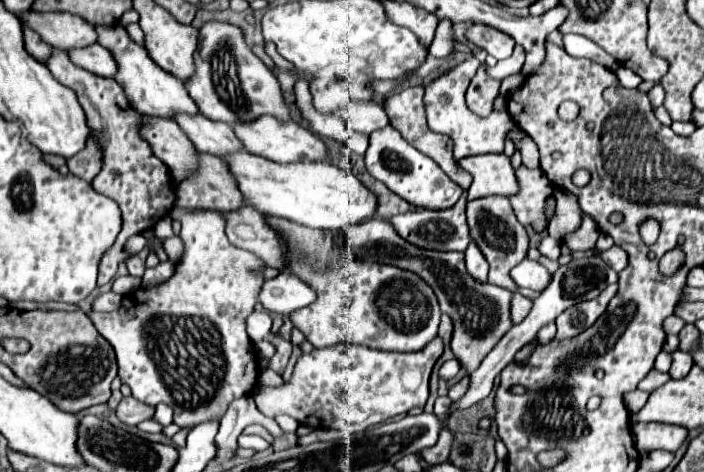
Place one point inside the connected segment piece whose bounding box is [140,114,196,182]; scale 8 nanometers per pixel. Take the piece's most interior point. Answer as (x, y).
(169, 143)

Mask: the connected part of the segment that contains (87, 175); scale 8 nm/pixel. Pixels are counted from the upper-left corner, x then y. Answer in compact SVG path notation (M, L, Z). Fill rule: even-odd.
M88 134L86 148L68 158L68 168L72 174L92 182L92 178L102 170L102 150L98 150L98 142L94 142L94 134Z

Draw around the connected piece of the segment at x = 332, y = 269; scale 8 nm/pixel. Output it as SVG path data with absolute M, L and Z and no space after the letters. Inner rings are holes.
M266 216L266 220L274 224L278 234L286 234L286 254L290 254L290 266L280 272L294 274L314 286L316 300L290 314L292 324L314 348L354 342L388 352L416 352L438 334L442 312L436 294L426 282L422 282L422 278L418 278L418 274L410 274L398 266L346 258L342 250L334 250L334 246L326 242L330 234L342 234L342 230L314 230L274 216ZM310 232L322 232L322 236L314 236L310 240Z

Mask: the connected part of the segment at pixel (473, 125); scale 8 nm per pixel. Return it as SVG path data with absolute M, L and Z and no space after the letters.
M468 58L461 64L448 70L446 74L438 76L426 86L424 94L424 104L426 104L426 114L428 114L428 126L434 132L442 132L452 138L454 142L454 160L458 162L460 158L466 156L476 156L476 154L500 154L504 152L504 138L506 132L514 126L512 118L508 112L492 112L488 118L480 118L472 114L464 102L464 92L466 92L471 79L474 77L480 62L476 58Z

